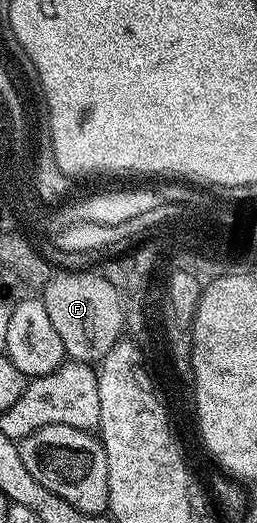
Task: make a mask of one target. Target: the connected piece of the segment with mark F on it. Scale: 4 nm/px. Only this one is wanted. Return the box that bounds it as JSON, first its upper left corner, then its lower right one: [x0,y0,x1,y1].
[45,276,120,366]

